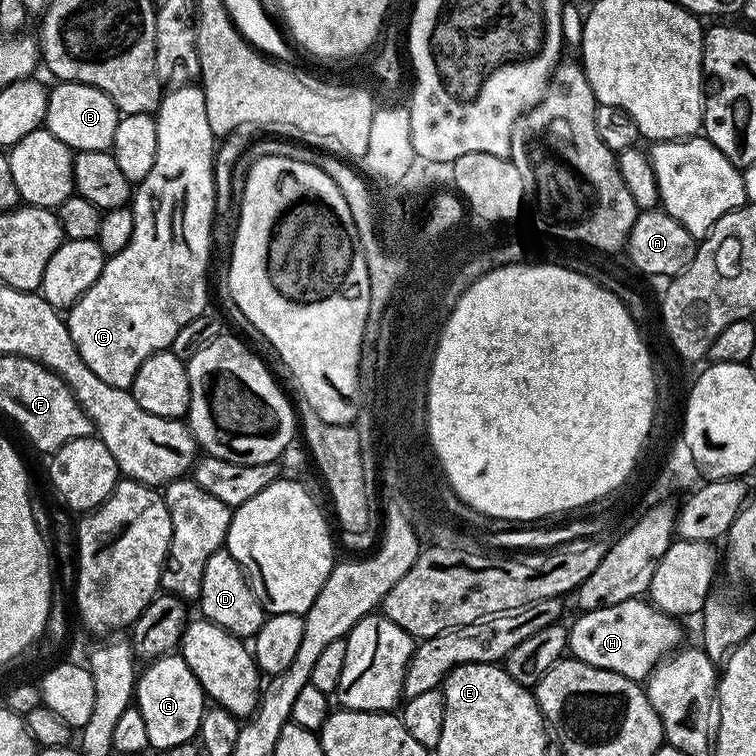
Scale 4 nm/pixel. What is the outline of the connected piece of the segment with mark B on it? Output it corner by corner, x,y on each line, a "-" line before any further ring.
60,82
49,91
46,118
43,127
54,138
66,142
66,146
76,152
86,150
109,151
114,142
114,130
118,126
121,113
116,110
116,103
103,92
89,84

